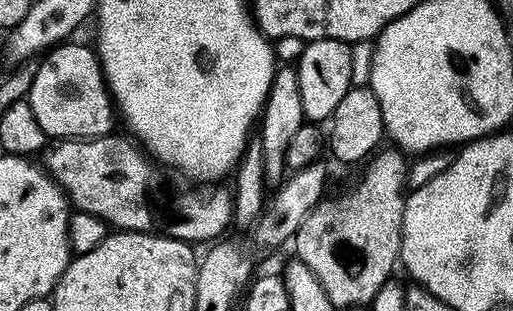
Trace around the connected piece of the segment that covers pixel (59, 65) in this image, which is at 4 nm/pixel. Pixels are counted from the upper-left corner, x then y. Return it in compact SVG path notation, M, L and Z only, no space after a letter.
M64 42L46 52L47 60L36 66L33 85L26 92L25 98L33 109L33 117L37 117L41 129L45 129L49 137L62 141L110 135L115 119L117 123L117 108L107 90L107 81L99 66L99 56L92 48L90 51L73 42Z

